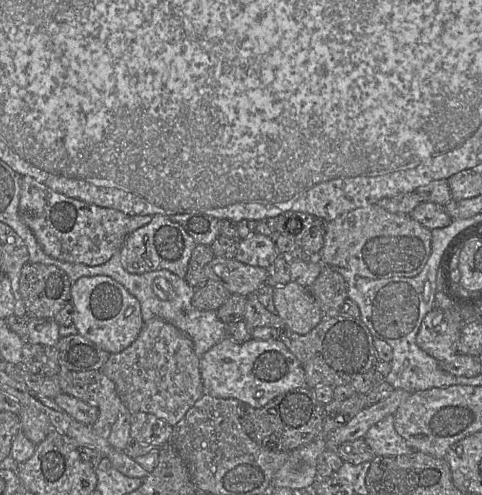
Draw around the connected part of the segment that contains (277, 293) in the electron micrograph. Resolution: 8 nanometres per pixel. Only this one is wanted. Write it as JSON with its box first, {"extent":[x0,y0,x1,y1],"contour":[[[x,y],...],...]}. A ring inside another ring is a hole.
{"extent":[273,282,323,335],"contour":[[[296,282],[273,288],[276,314],[293,332],[304,335],[323,319],[321,310],[307,287]]]}

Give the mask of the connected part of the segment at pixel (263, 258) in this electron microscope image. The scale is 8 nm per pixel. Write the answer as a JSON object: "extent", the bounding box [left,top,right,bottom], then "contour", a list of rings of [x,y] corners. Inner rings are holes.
{"extent":[234,233,279,268],"contour":[[[255,233],[238,241],[234,258],[244,264],[268,268],[279,255],[270,237]]]}

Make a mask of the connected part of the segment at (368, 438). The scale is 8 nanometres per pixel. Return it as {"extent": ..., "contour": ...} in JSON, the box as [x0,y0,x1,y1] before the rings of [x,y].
{"extent":[363,415,413,456],"contour":[[[393,415],[371,426],[363,439],[375,456],[399,456],[413,451],[396,432]]]}

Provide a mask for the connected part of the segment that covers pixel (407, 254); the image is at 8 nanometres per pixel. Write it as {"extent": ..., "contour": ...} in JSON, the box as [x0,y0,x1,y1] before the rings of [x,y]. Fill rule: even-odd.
{"extent":[320,205,431,280],"contour":[[[378,205],[354,209],[328,222],[324,244],[320,251],[321,263],[324,266],[345,268],[360,277],[373,280],[416,277],[423,270],[430,254],[431,230],[408,214],[391,213]]]}

